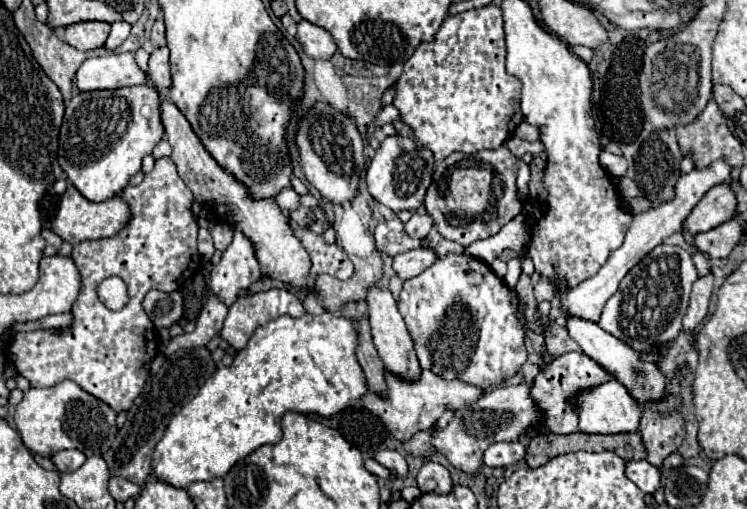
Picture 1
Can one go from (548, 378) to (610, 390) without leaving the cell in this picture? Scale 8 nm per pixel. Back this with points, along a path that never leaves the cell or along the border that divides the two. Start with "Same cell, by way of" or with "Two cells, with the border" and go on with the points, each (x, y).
Two cells, with the border (578, 432), (578, 415), (573, 405), (571, 405), (571, 397), (582, 390), (593, 388), (595, 385), (605, 383), (605, 381), (609, 381), (612, 378)

